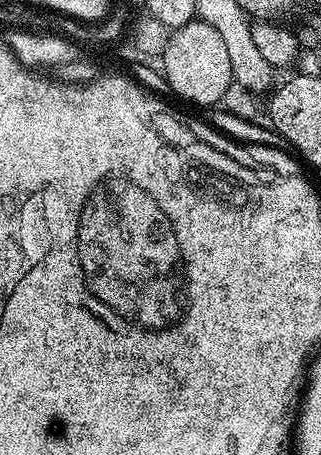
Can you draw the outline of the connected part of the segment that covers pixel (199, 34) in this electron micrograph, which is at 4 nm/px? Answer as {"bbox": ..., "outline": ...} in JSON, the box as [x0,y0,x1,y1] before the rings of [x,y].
{"bbox":[160,18,232,104],"outline":[[[195,18],[182,28],[173,29],[160,63],[171,90],[190,104],[214,104],[224,99],[226,91],[232,88],[232,62],[228,62],[228,50],[217,30],[203,20]]]}

